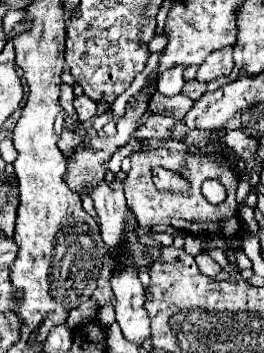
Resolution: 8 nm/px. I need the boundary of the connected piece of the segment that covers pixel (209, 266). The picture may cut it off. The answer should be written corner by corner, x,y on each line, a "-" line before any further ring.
198,254
196,256
196,264
198,264
200,272
202,274
208,274
208,276
218,276
222,272
222,268
208,254

